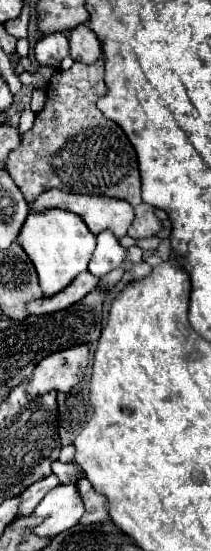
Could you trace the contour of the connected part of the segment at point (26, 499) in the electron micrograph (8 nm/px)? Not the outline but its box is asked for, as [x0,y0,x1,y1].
[17,475,59,517]

